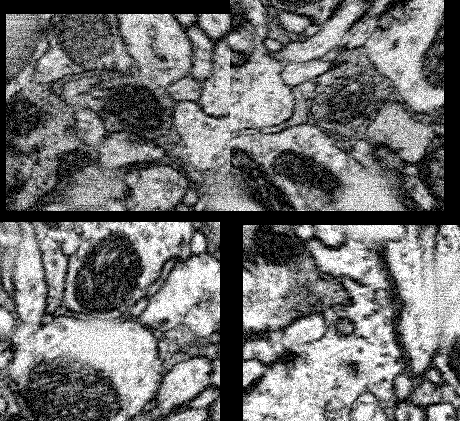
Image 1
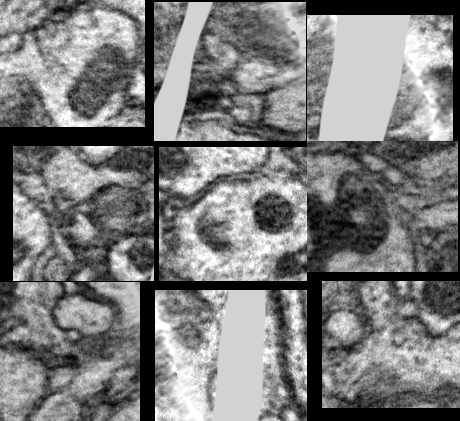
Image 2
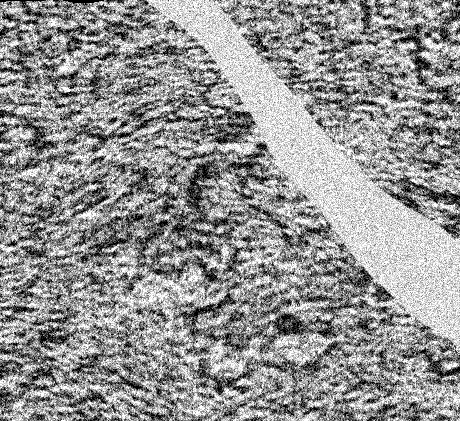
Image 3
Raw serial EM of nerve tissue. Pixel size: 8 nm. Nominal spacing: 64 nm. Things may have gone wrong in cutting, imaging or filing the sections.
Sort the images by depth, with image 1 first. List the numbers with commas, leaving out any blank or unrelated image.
1, 2, 3

